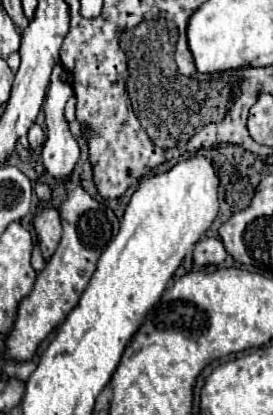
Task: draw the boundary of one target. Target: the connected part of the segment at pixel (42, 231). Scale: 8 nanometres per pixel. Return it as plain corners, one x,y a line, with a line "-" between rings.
42,207
40,213
34,217
34,227
36,227
36,235
40,237
40,249
42,249
44,261
48,261
62,237
60,213
54,207

